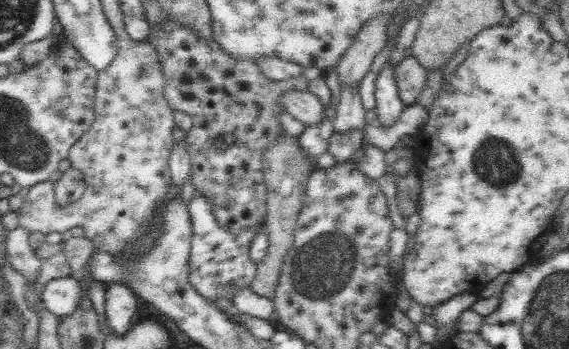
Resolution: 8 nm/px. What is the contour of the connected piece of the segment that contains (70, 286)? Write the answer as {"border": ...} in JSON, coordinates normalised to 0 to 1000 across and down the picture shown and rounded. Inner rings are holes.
{"border":[[[127,788],[91,799],[70,840],[70,857],[102,914],[125,905],[139,874],[142,819]]]}

